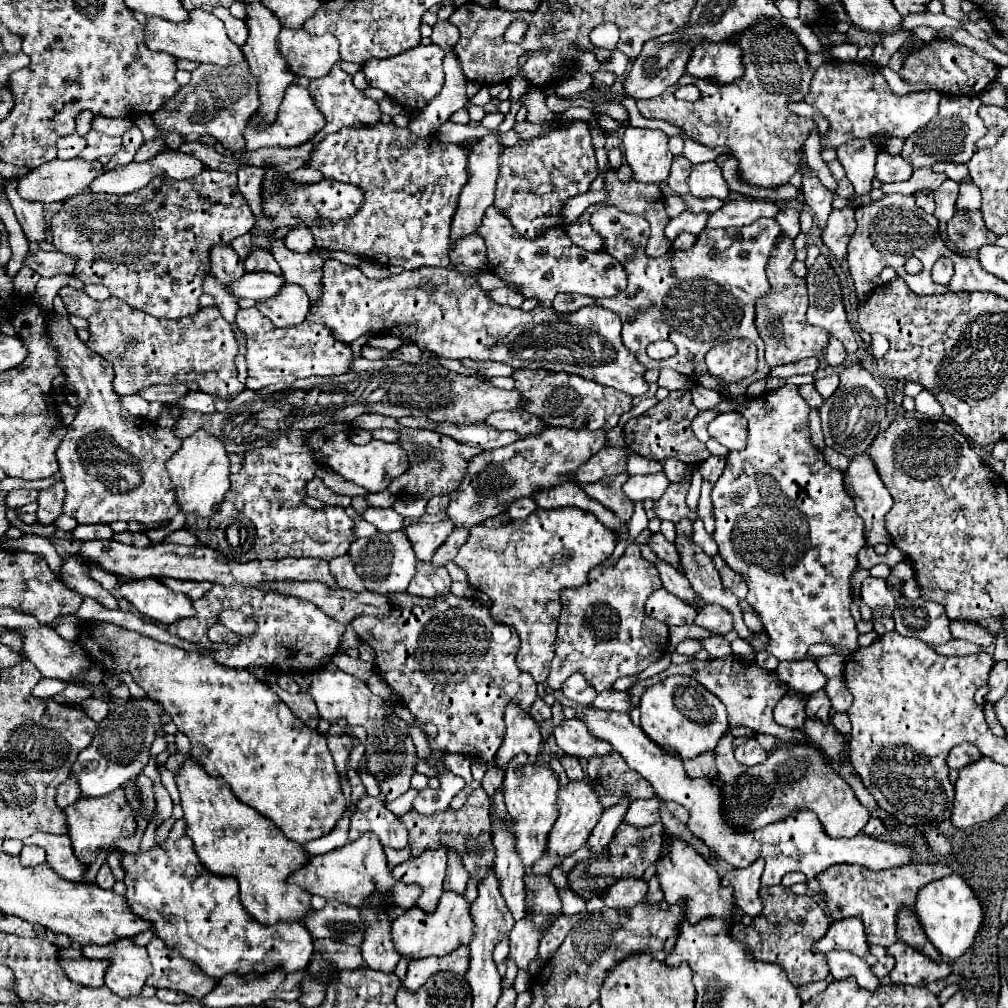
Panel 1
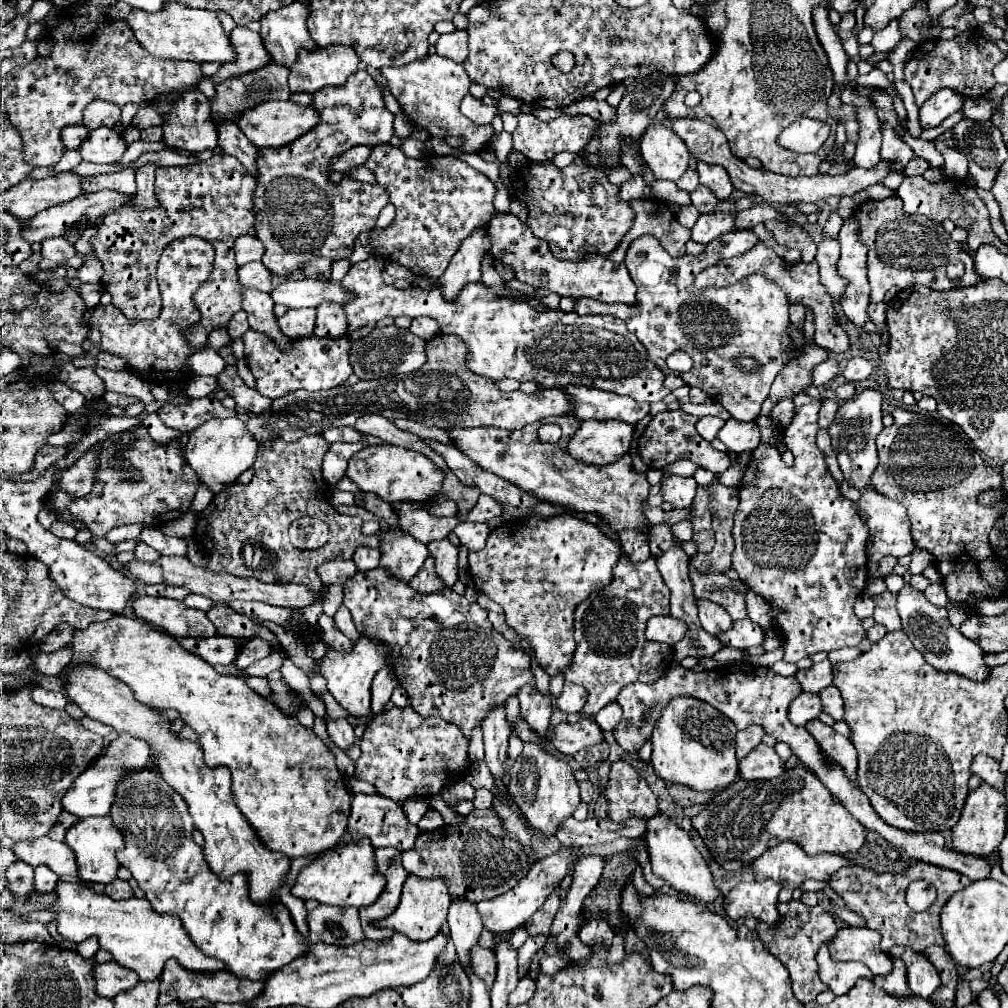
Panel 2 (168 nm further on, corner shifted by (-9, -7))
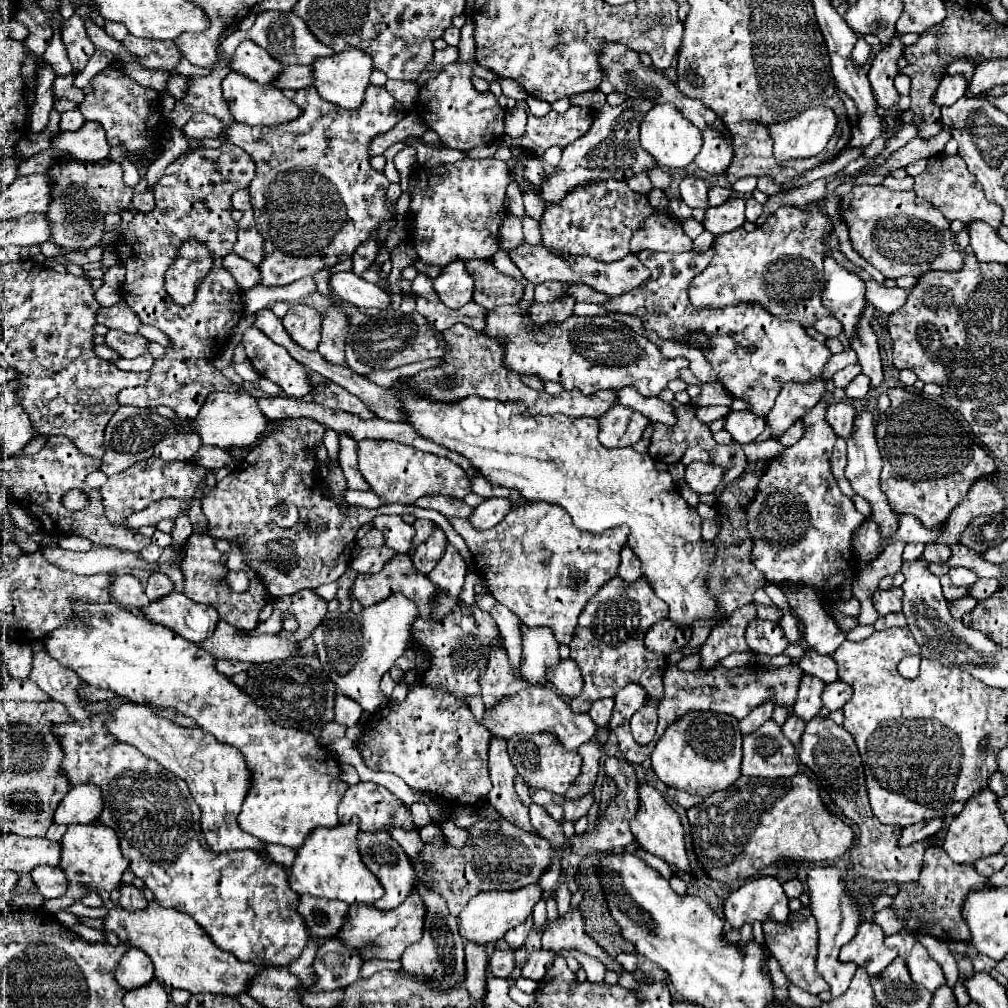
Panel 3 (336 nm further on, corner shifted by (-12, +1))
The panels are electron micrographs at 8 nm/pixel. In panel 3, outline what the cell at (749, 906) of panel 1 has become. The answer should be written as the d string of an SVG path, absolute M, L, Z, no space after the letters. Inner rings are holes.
M758 877L746 881L724 901L724 915L732 927L754 921L786 921L788 897L776 877Z

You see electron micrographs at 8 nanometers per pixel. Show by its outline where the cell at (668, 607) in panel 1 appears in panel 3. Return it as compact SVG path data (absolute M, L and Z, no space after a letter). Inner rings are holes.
M662 619L654 627L650 627L650 631L646 631L644 645L654 653L670 655L672 651L688 645L690 637L692 631L682 631L680 627L674 627L674 623L670 623L668 619Z

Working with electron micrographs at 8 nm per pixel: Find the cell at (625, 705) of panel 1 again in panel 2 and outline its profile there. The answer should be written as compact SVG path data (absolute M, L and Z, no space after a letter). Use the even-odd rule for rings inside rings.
M609 703L595 715L595 723L603 729L603 733L611 733L615 729L615 723L619 723L619 705Z

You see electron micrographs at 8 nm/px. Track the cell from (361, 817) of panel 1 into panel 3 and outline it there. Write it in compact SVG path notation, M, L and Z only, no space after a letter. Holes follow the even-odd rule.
M356 783L346 789L346 793L338 805L338 819L340 819L340 823L350 823L352 817L360 819L360 831L366 831L366 833L386 831L390 827L406 827L406 831L416 829L410 809L400 799L396 799L388 789L384 789L376 783Z

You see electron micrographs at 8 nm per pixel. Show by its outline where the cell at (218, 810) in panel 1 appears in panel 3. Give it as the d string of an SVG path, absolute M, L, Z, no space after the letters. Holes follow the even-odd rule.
M124 701L118 707L110 709L108 715L112 715L112 721L106 725L116 739L134 745L138 751L156 759L164 769L172 771L188 783L190 793L202 811L202 831L206 835L208 847L214 853L254 849L262 857L268 855L264 843L244 833L236 821L240 811L238 795L246 795L250 787L250 773L238 749L218 743L210 733L202 731L200 727L182 727L178 723L172 723L170 719L160 717L156 709L144 703Z

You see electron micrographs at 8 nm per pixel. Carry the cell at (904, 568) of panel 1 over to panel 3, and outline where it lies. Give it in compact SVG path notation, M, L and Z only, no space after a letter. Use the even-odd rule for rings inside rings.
M980 479L972 485L972 489L968 491L966 499L950 513L942 535L934 541L936 545L958 545L962 531L966 531L966 527L978 517L978 515L992 515L992 513L1000 513L1004 511L1006 501L1002 491L998 489L998 485L992 479Z

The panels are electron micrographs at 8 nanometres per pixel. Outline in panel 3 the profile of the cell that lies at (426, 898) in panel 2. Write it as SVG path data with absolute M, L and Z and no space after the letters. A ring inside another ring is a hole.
M416 891L408 895L400 907L390 911L380 911L374 905L366 905L366 903L350 905L350 915L340 931L340 939L348 947L360 949L360 955L364 959L400 959L408 945L422 939L424 917L426 917L426 907Z

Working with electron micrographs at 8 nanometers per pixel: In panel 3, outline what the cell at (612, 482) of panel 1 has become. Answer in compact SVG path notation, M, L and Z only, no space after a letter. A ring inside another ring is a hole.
M626 543L626 547L622 549L622 563L620 563L620 567L618 567L618 575L620 575L624 581L628 581L628 583L632 583L632 581L636 581L636 579L642 577L640 559L634 555L634 551L632 551L632 547L630 547L628 543Z

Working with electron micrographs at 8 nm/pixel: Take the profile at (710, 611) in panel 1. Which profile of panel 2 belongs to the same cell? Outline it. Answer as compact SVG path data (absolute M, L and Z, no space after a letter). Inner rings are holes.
M743 619L743 621L735 621L731 631L727 631L727 635L723 635L721 643L723 645L731 645L735 649L749 649L749 647L759 647L765 641L765 631L753 623L751 619Z

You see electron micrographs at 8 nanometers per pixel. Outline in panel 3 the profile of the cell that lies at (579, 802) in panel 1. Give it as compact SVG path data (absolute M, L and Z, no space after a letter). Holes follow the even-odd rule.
M540 885L522 887L518 891L486 891L482 895L476 895L474 899L470 899L470 903L460 913L462 939L476 941L476 943L490 943L490 941L504 937L508 929L524 923L526 917L532 915L534 905L540 901L540 897L542 897Z

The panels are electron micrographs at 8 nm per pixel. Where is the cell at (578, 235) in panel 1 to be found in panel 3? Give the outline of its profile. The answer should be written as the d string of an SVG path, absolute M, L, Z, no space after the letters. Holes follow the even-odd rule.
M652 213L646 223L634 231L630 241L630 251L640 253L644 249L650 251L666 251L666 253L684 253L692 251L692 239L684 233L682 223L666 213Z

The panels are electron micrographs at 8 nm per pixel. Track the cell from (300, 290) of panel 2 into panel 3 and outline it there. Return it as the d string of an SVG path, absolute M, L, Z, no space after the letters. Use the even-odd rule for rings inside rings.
M340 271L340 273L330 275L330 295L328 297L332 301L340 299L360 309L362 307L386 309L390 305L390 297L382 287L364 281L352 271Z

